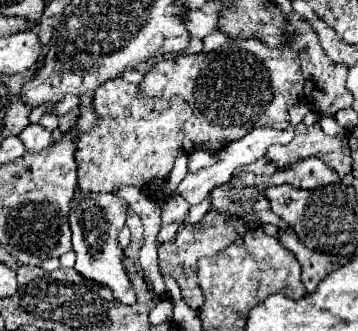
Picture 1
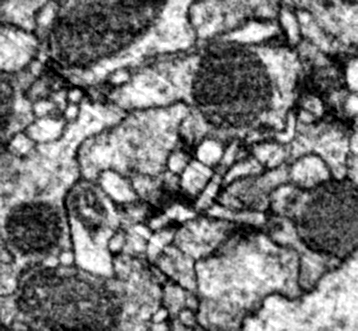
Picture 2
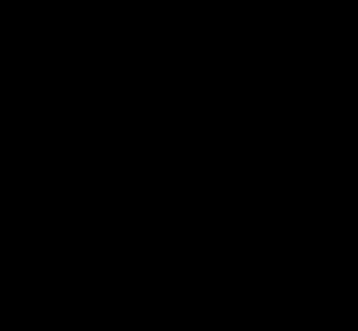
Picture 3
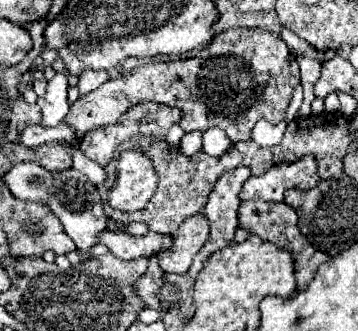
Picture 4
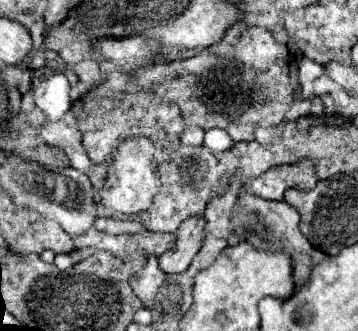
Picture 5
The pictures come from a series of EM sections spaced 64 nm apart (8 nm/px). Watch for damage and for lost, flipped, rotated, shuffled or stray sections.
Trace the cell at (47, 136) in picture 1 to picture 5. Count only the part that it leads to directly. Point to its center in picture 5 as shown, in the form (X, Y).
(53, 96)

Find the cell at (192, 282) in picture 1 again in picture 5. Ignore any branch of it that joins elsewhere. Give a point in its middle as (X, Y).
(189, 236)

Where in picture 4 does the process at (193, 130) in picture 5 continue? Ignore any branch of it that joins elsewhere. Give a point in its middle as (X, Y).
(192, 144)

